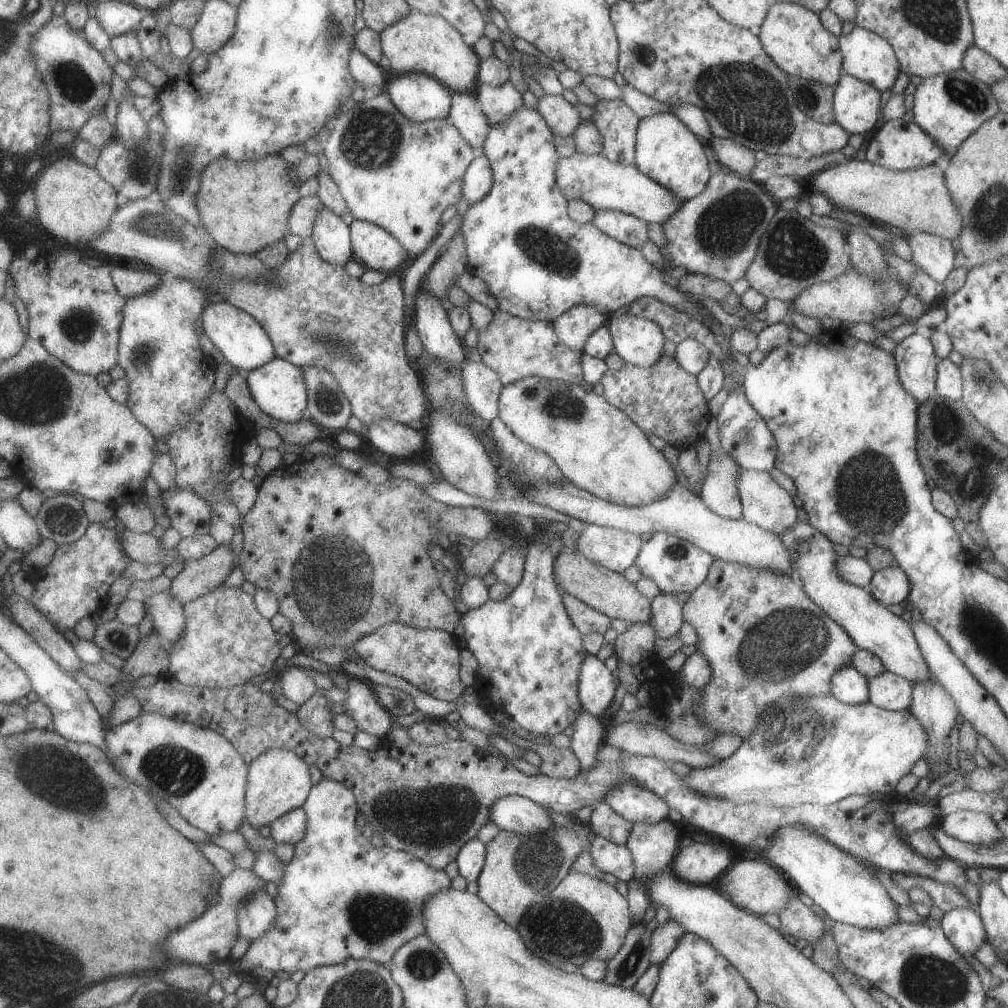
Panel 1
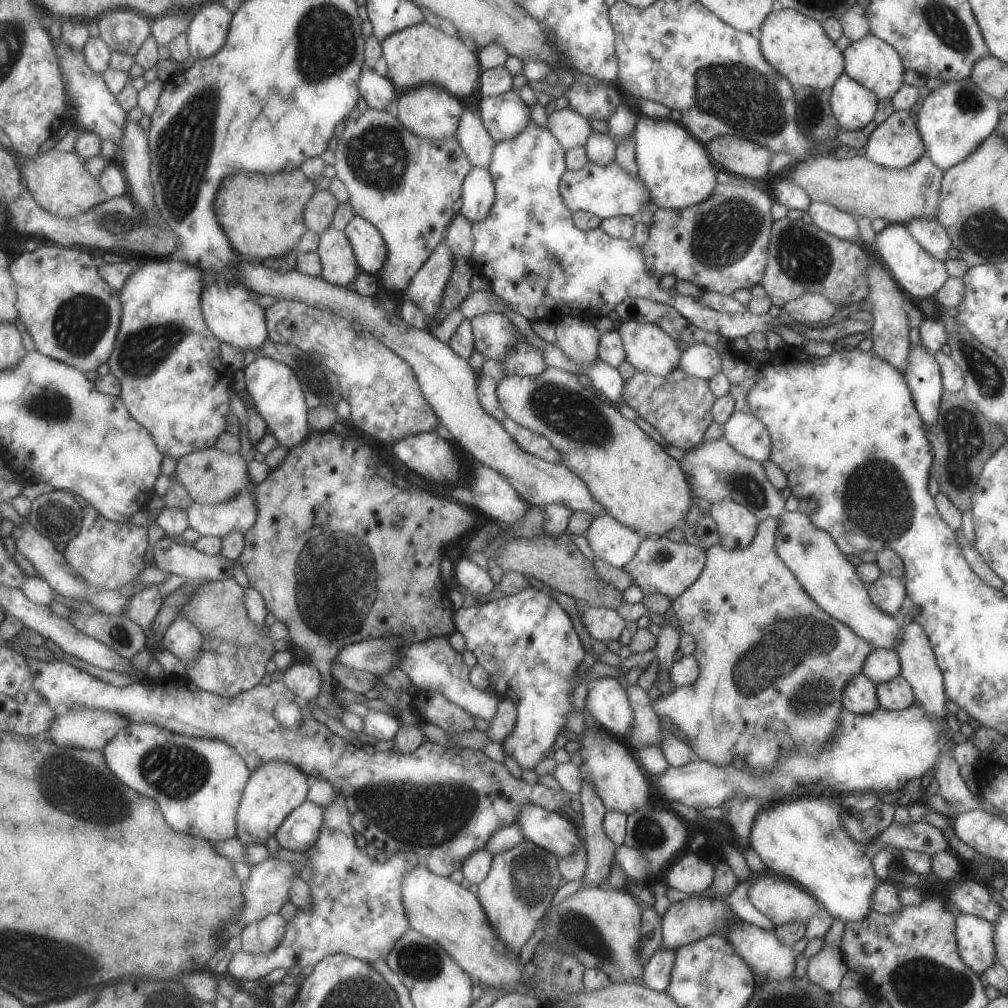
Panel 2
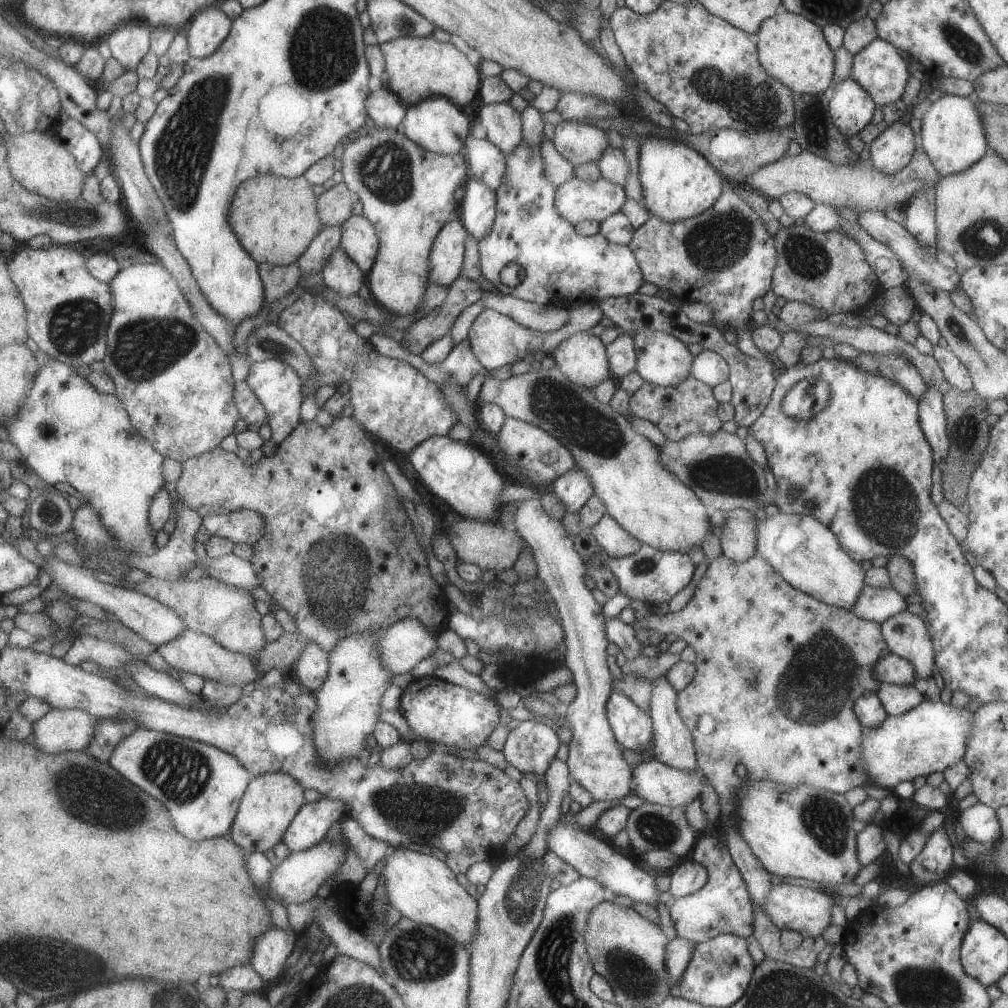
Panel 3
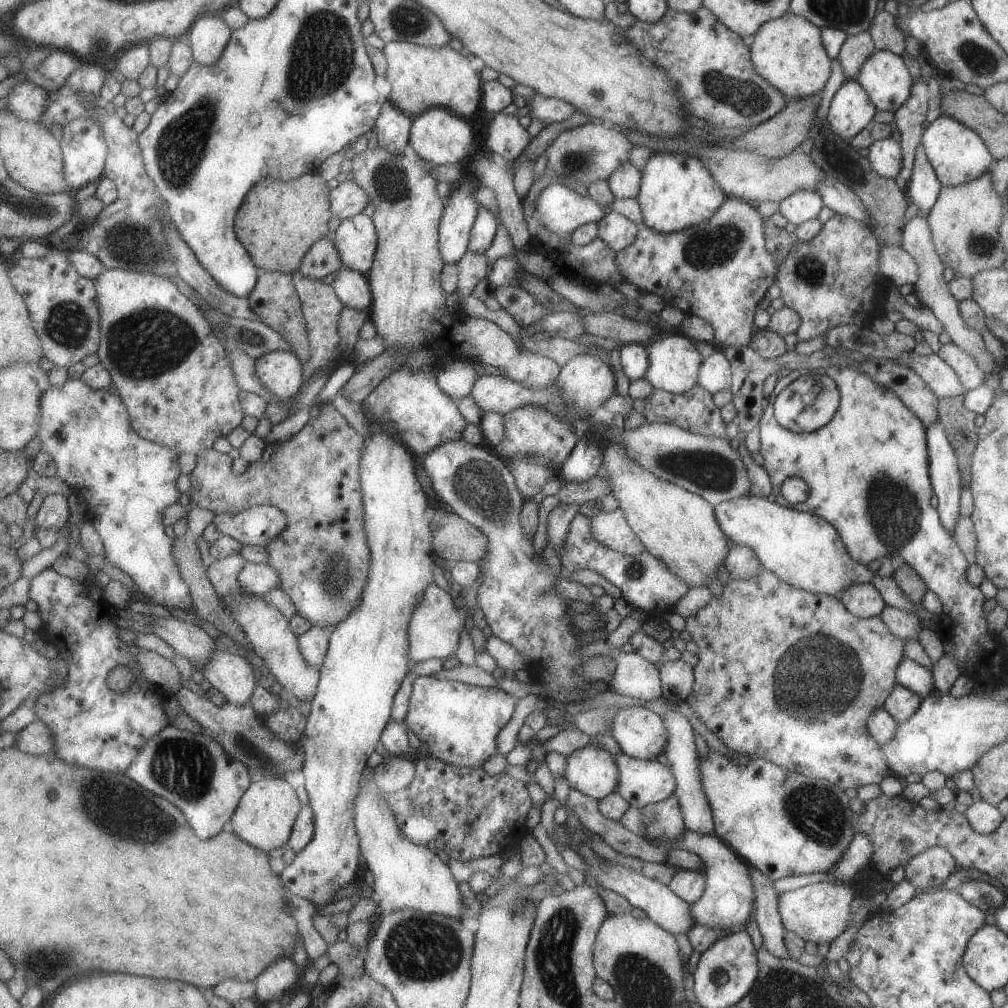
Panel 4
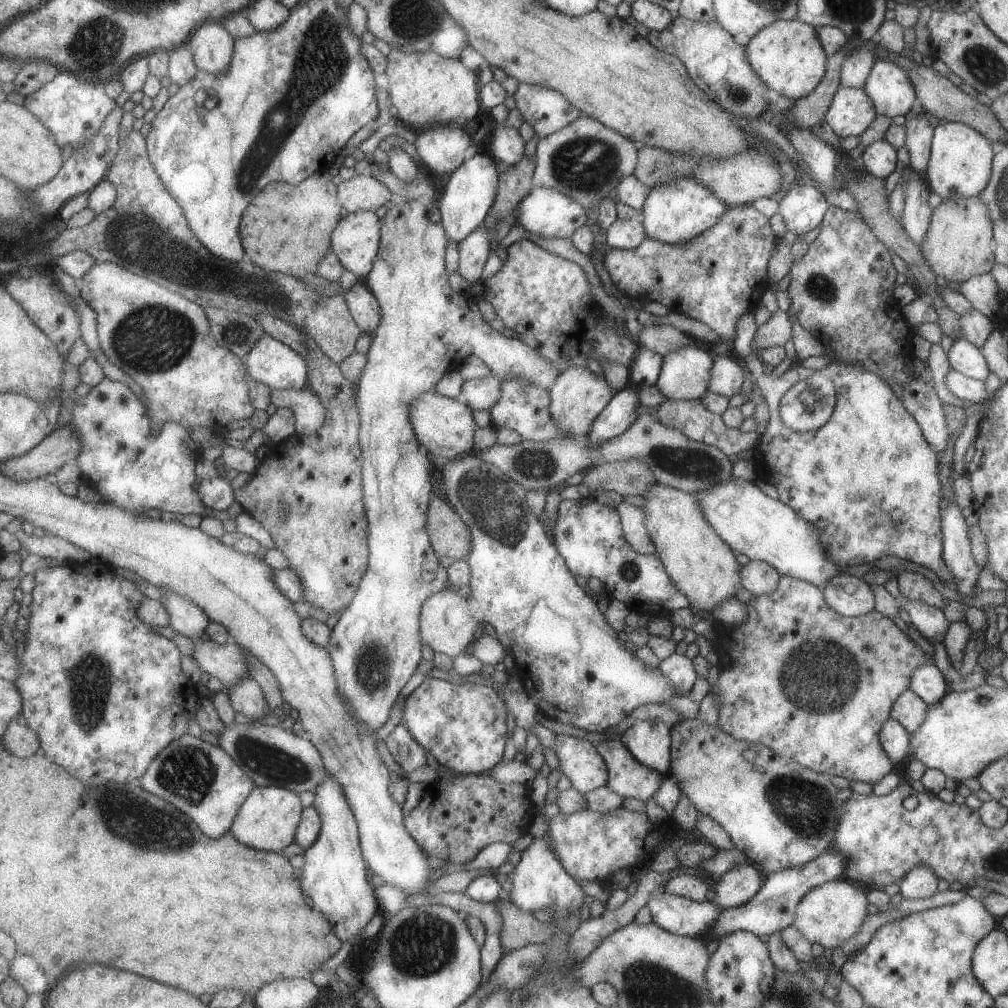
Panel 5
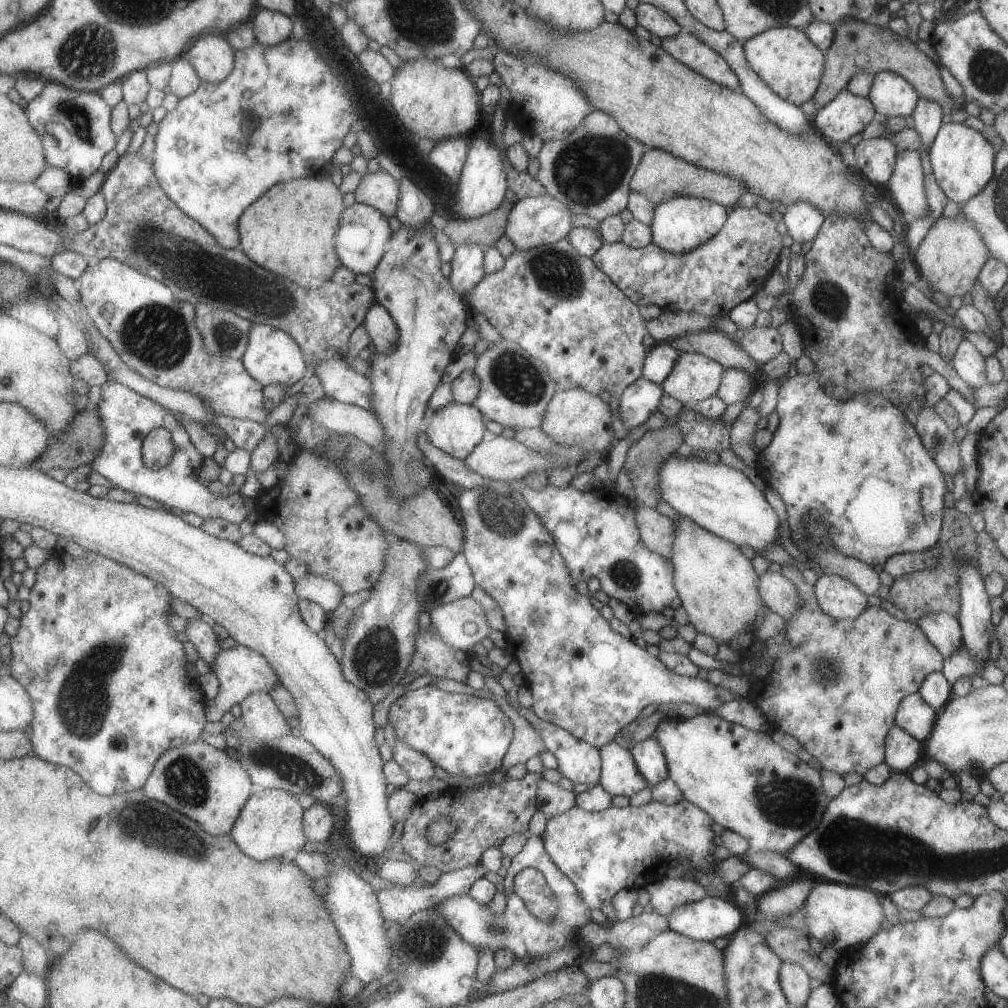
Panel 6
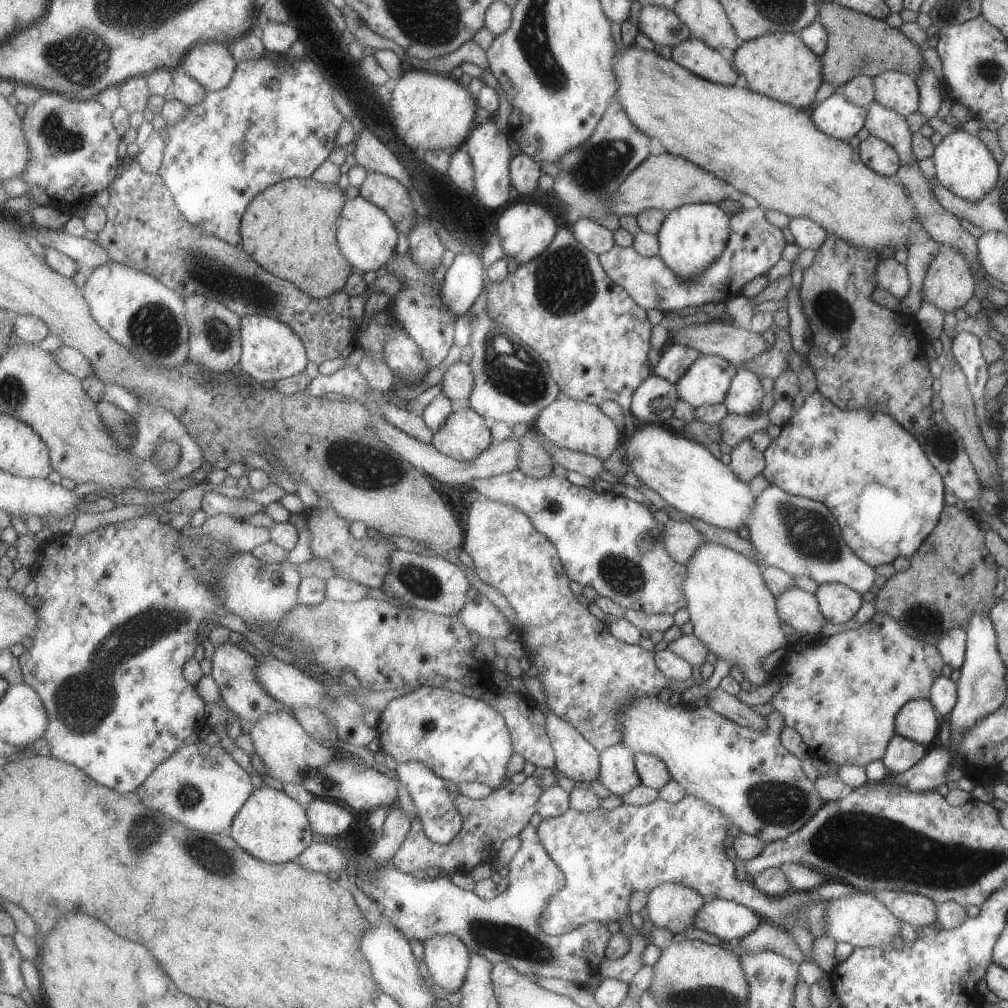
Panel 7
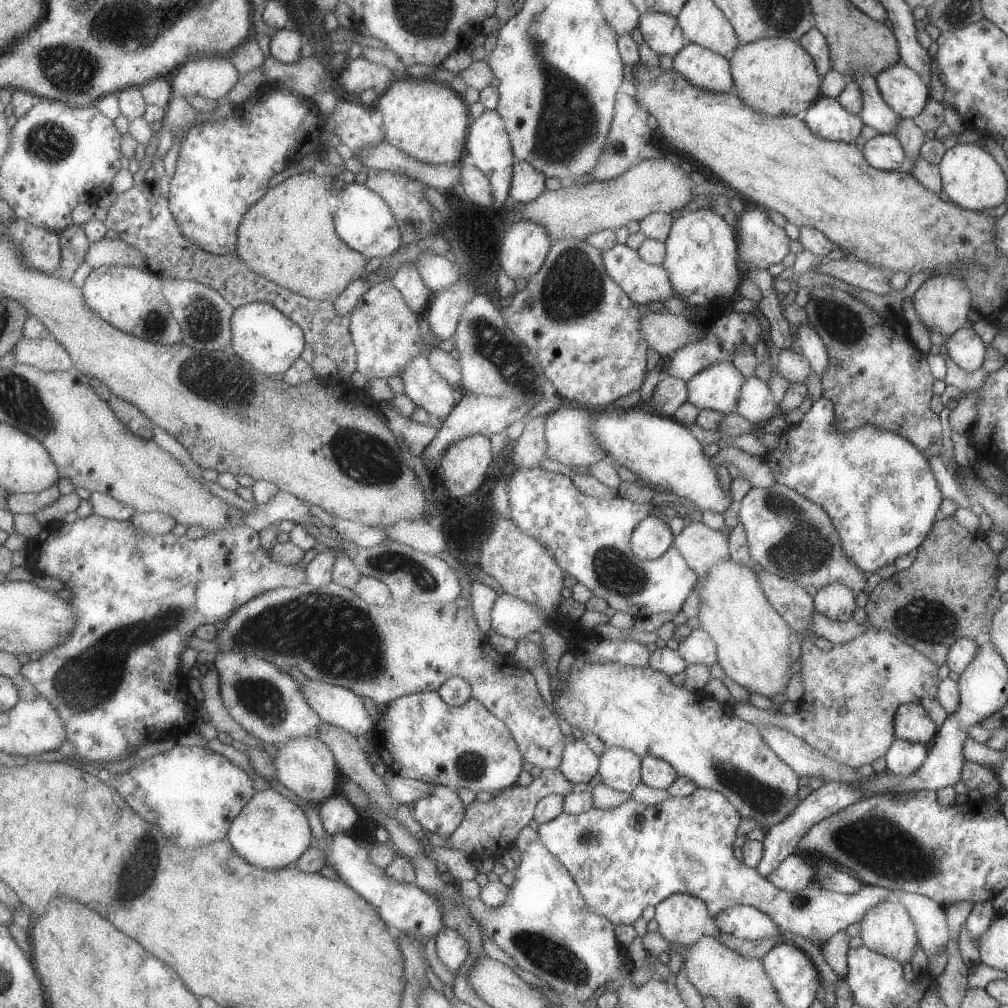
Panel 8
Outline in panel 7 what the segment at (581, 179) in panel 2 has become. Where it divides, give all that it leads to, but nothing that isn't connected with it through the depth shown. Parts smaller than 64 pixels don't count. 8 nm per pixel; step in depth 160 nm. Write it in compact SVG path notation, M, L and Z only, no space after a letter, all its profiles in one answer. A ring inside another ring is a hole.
M520 202L511 204L505 208L497 219L496 230L499 236L500 245L505 255L503 259L516 262L518 265L529 262L532 258L539 257L540 254L549 246L555 236L557 224L553 220L553 214L543 208L543 204L531 202Z

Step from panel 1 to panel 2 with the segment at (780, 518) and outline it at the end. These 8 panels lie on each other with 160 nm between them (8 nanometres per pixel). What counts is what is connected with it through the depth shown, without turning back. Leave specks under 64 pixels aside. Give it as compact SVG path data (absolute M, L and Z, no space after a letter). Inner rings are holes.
M723 437L700 443L694 450L687 451L679 464L696 498L703 498L709 503L727 498L743 506L758 522L765 518L778 519L786 511L785 499L781 497L780 490L767 480L762 465L737 454Z

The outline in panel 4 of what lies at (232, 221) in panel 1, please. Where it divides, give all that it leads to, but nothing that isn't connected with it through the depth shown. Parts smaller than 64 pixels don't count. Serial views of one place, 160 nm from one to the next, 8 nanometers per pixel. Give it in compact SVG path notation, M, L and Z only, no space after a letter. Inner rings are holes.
M320 172L317 174L307 173L297 180L283 182L265 178L249 192L245 206L237 214L236 229L241 242L245 242L245 248L251 252L253 260L260 270L289 275L300 271L309 249L317 241L333 235L331 226L329 226L331 216L333 216L330 194L331 188L327 186L327 180Z

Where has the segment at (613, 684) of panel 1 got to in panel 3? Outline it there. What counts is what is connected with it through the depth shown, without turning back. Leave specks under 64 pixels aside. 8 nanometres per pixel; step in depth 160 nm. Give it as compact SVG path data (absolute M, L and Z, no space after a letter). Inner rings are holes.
M612 690L605 702L605 714L621 748L643 752L643 748L649 748L652 744L651 718L625 694Z

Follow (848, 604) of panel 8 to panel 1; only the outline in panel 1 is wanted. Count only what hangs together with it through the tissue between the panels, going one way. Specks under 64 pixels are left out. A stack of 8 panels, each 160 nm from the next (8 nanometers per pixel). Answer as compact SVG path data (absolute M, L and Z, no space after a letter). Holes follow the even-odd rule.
M897 566L874 571L866 590L882 605L903 602L910 591L910 584L905 573Z

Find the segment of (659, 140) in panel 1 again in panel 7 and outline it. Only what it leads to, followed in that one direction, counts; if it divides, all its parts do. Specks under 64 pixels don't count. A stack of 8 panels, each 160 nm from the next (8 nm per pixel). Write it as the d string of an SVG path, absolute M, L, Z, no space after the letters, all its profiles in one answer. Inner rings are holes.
M695 203L677 207L665 214L661 228L657 232L657 256L682 279L693 279L698 273L706 270L722 253L728 241L730 215L724 213L714 203Z

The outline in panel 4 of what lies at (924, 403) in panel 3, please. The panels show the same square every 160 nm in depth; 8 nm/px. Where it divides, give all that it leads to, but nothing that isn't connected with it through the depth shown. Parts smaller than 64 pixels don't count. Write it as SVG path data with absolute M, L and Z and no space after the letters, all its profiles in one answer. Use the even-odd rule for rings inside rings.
M935 421L926 428L926 447L928 454L928 473L932 491L938 503L941 526L951 535L957 519L960 517L960 472L958 458L939 421Z

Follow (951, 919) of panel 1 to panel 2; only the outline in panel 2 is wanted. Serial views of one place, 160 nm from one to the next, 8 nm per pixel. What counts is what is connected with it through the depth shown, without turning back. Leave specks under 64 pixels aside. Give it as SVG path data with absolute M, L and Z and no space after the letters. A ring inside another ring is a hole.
M961 914L955 918L955 944L961 961L970 970L981 975L985 968L993 965L993 923L983 918Z

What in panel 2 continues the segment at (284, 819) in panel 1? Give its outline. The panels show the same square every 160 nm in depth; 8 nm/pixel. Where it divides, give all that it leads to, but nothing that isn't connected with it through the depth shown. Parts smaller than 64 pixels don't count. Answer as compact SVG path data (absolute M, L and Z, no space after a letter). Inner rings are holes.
M312 801L299 806L277 830L276 838L281 847L305 853L317 844L323 829L325 807Z

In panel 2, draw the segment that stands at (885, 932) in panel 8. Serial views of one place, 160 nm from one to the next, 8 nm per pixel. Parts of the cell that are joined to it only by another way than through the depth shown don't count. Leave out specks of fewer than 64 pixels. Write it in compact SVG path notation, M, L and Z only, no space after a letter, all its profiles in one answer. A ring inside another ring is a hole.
M768 871L761 876L758 874L751 875L754 882L748 889L749 902L759 913L767 917L774 927L793 922L803 922L807 925L809 918L819 909L817 900L805 890L801 890L801 888L797 888L797 886L785 882L785 880L779 880L774 875L774 873Z

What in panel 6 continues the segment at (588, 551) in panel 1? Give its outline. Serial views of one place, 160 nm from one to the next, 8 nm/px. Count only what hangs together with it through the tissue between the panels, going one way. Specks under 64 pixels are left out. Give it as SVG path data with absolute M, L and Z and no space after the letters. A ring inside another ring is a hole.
M645 505L634 508L636 525L641 542L663 558L670 558L674 533L674 522L667 516Z

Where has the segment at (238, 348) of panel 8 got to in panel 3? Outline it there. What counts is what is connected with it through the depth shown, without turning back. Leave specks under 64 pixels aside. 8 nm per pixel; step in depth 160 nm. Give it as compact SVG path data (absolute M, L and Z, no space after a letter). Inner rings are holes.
M283 360L253 361L247 383L251 385L269 413L268 422L272 432L271 440L276 445L280 445L303 421L304 388L300 372Z

